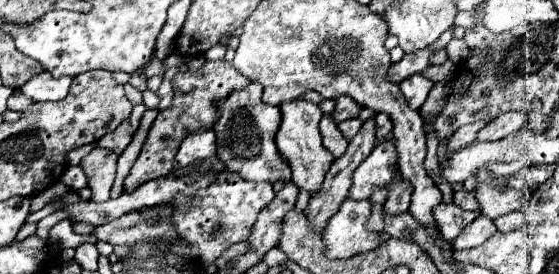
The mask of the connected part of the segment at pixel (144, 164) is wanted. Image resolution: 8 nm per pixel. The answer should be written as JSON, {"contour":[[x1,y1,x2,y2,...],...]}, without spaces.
{"contour":[[217,60,217,62,205,62,199,70,195,72,179,72,175,74,175,78,171,80,175,84,175,92,173,92,173,102,167,110,161,110,157,120,153,122,149,136,143,144,141,154,137,156,129,176,125,178,125,192,129,194,131,190,137,190,141,184,153,180,153,178,161,178,167,176,171,172,171,160,175,158,181,140,195,132,195,130,207,130,213,128,213,124,219,120,219,110,217,110,217,102,219,98,227,98,227,94,231,94,231,90,243,88,249,84,247,78,243,78,243,74,239,74,231,62,227,60]]}

